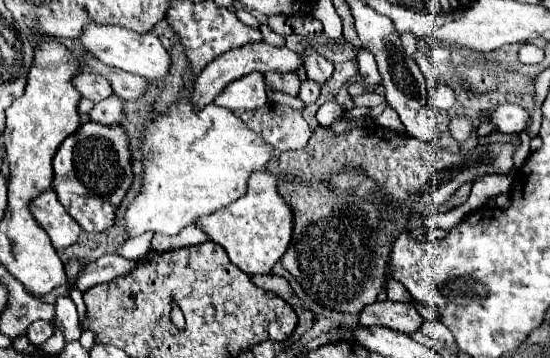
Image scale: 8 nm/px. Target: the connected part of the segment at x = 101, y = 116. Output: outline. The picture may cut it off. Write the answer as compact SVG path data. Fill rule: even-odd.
M111 95L109 99L97 103L93 107L93 111L89 113L91 121L97 121L97 123L103 123L103 125L111 125L111 123L121 123L125 119L123 115L123 101L119 95Z

